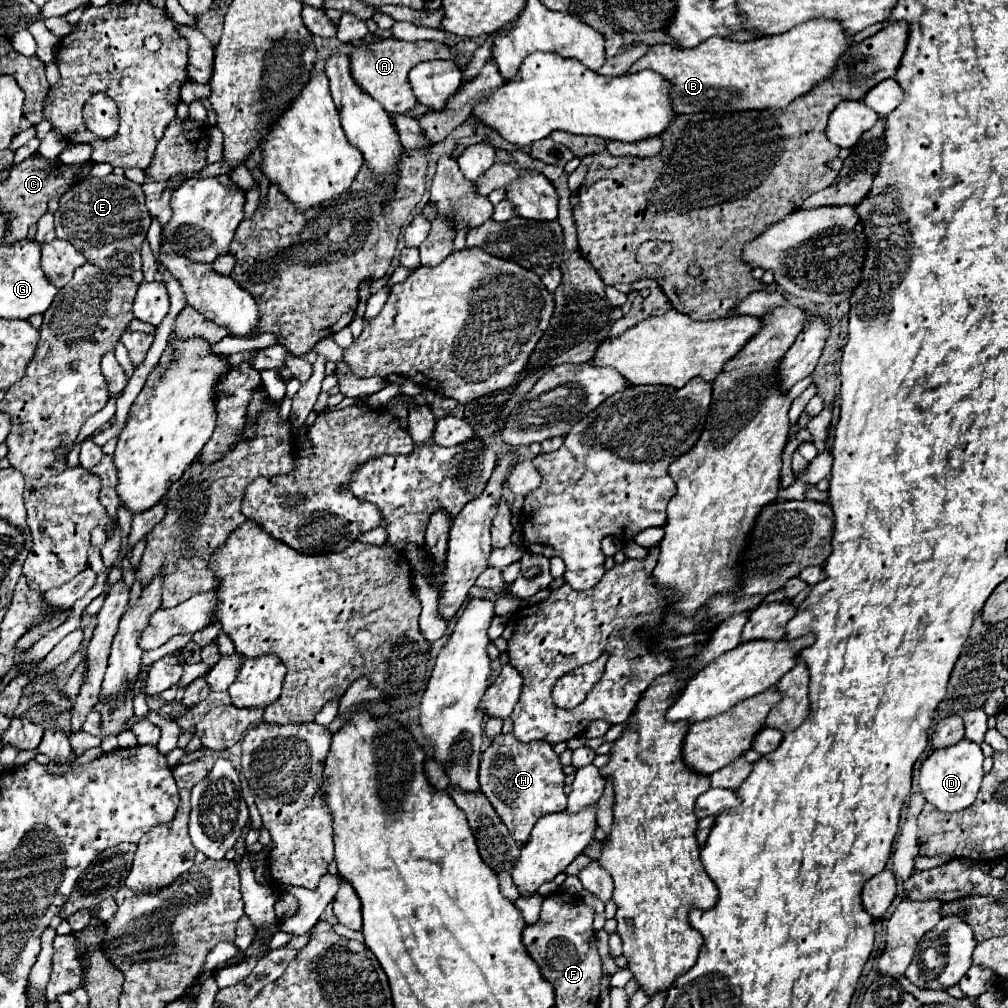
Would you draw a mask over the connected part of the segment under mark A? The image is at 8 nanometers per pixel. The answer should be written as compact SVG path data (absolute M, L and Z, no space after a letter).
M386 38L376 44L362 44L356 46L350 54L350 72L354 82L370 94L374 100L378 100L388 114L404 114L414 108L416 98L412 96L412 88L408 82L408 72L412 66L434 60L434 58L450 58L456 60L456 52L440 42L406 42L406 40L394 40Z

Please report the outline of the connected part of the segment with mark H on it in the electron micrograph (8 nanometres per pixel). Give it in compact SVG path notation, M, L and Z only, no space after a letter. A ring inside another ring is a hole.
M500 734L482 754L480 790L496 808L498 816L518 844L526 844L538 818L566 810L564 774L558 756L548 742L522 744L514 734Z

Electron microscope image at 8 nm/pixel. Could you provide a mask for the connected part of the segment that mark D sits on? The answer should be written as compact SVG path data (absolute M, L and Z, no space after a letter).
M960 740L954 746L934 750L920 768L920 780L918 786L924 792L926 800L932 802L942 812L958 812L970 806L976 800L976 794L980 790L982 782L982 762L984 754L980 750L980 744L974 744L970 740Z

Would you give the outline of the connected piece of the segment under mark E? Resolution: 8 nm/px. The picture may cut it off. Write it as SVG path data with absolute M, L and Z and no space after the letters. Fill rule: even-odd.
M116 174L106 178L84 178L84 182L78 182L60 198L60 208L54 212L56 236L68 240L90 264L116 276L132 274L142 268L140 246L148 234L150 220L140 184Z

